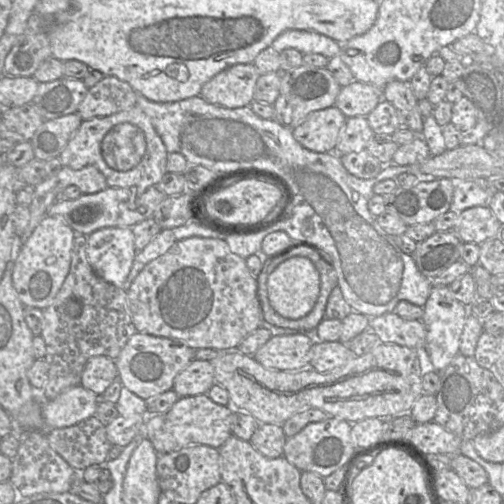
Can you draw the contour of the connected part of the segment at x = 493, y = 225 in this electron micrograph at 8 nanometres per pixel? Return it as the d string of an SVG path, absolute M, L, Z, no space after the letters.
M475 206L459 213L454 231L464 243L477 243L497 237L502 224L488 206Z

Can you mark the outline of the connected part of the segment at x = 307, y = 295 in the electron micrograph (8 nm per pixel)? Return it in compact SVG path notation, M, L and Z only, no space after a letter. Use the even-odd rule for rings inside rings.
M296 256L273 268L267 279L268 299L271 307L282 317L298 319L307 315L320 294L320 274L307 257Z

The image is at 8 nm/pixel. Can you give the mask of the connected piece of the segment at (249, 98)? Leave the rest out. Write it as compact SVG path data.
M252 63L235 64L206 82L200 96L207 102L225 108L240 108L254 101L255 85L260 74Z

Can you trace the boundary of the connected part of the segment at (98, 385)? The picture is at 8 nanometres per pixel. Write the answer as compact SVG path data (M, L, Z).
M103 355L93 356L84 366L80 384L97 395L101 395L117 375L114 359Z

